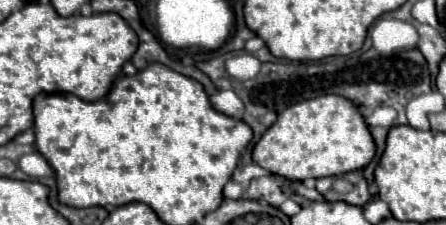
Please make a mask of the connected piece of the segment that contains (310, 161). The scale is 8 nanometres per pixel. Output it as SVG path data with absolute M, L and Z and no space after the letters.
M325 94L283 110L253 148L253 162L287 180L337 176L365 168L375 156L373 136L353 102Z

